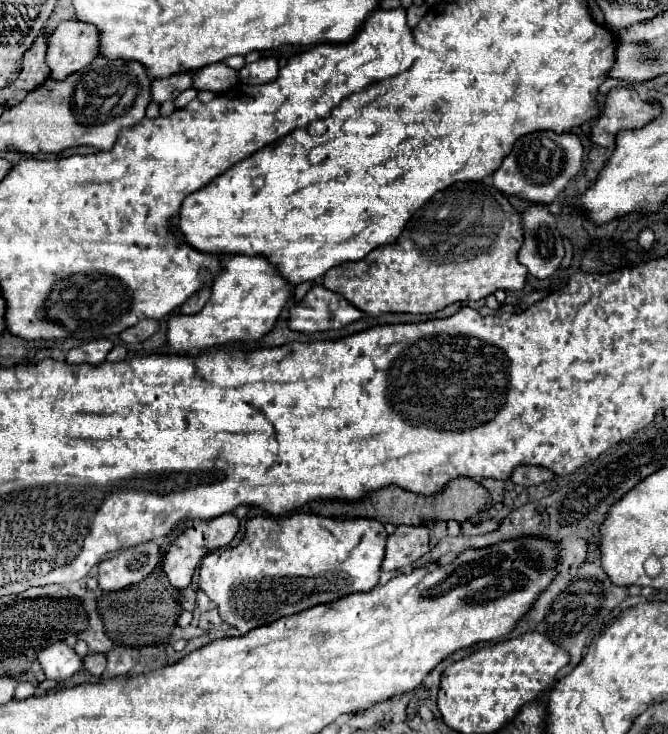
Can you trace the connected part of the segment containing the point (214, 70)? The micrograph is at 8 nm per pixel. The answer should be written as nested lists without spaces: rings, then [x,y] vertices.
[[[224,62],[206,66],[206,70],[196,70],[194,74],[194,88],[208,90],[208,92],[224,92],[238,84],[238,72],[228,68]]]

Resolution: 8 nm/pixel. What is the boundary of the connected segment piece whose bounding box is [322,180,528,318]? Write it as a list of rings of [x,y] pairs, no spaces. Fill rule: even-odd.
[[[490,180],[460,182],[438,192],[432,202],[424,204],[406,224],[394,244],[372,250],[364,260],[346,262],[324,274],[324,286],[344,296],[358,310],[376,318],[386,312],[434,314],[456,302],[482,300],[496,290],[522,290],[526,282],[526,266],[516,258],[522,246],[520,212],[498,192]]]

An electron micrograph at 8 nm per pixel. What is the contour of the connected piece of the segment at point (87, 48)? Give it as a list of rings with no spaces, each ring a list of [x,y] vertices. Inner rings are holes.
[[[68,20],[48,38],[46,62],[50,66],[52,80],[64,80],[70,74],[88,66],[98,54],[98,32],[94,26]]]

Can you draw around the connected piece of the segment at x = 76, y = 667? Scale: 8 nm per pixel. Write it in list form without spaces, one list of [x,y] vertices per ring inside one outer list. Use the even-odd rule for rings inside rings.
[[[54,642],[46,650],[40,650],[38,662],[46,678],[54,680],[66,680],[82,670],[82,658],[66,642]]]

